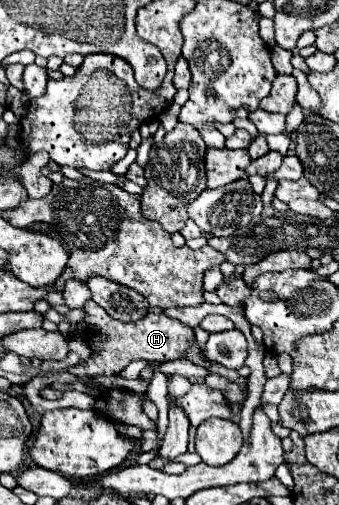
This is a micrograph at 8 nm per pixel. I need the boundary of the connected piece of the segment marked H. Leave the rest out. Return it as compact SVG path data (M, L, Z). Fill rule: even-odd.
M92 300L84 304L84 322L86 322L86 334L94 340L94 336L102 338L98 352L90 354L88 360L82 360L76 366L66 368L66 372L82 378L82 376L114 376L120 370L124 370L132 360L148 360L148 362L166 362L166 360L178 360L186 356L188 346L196 346L196 338L190 326L176 322L168 318L166 314L146 314L138 322L120 322L106 314L106 310Z

